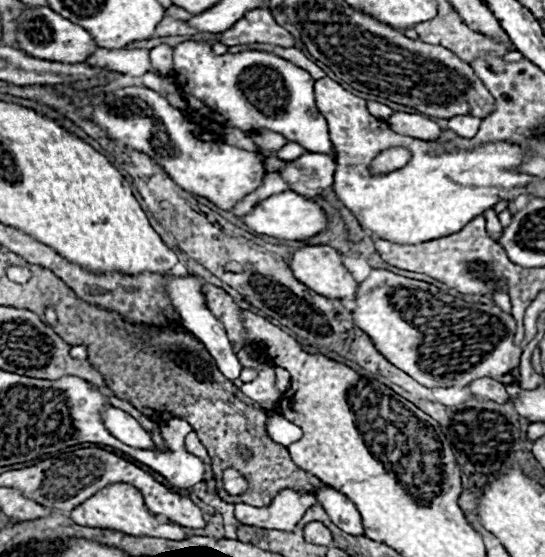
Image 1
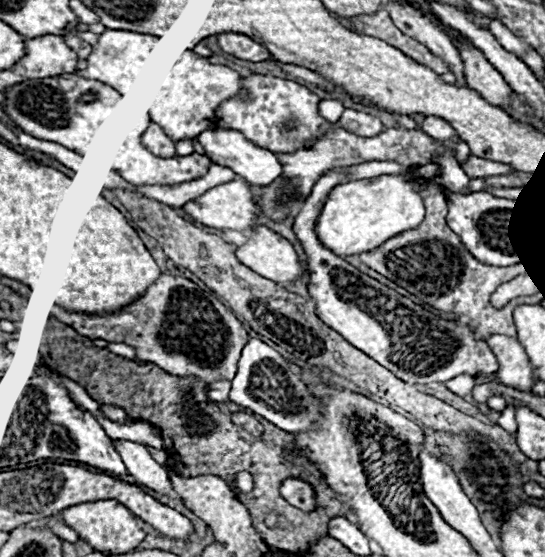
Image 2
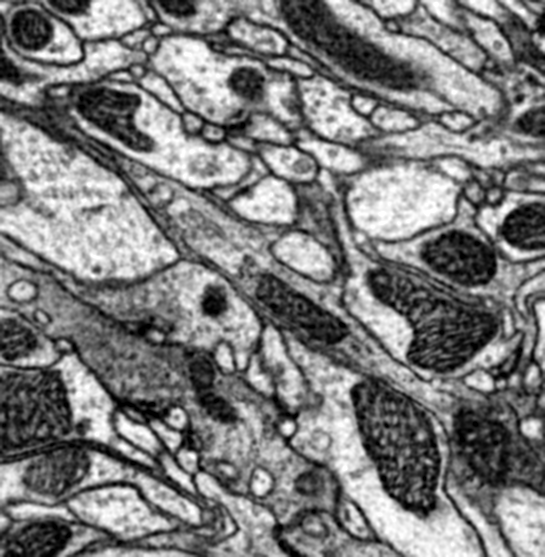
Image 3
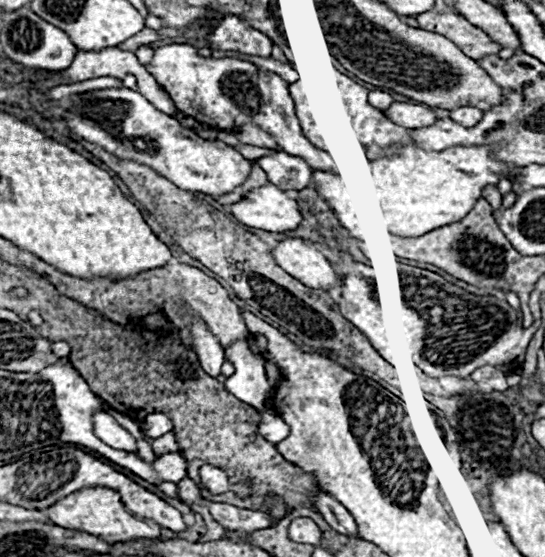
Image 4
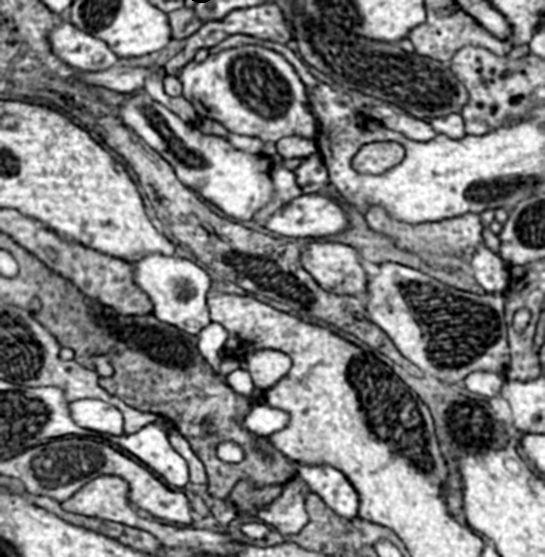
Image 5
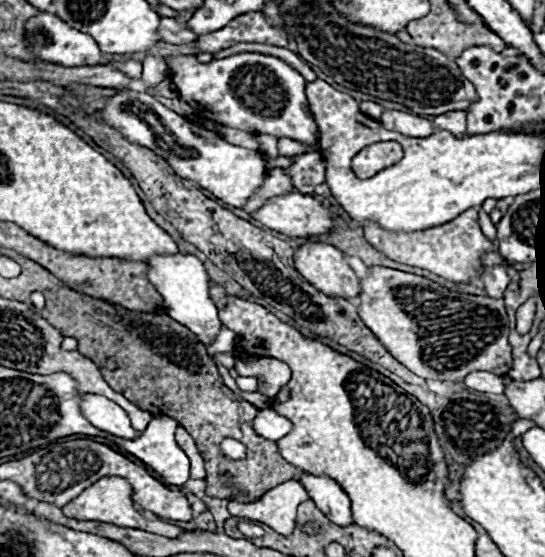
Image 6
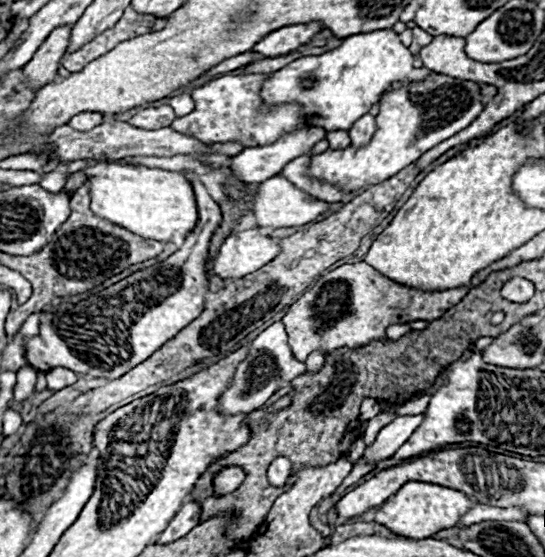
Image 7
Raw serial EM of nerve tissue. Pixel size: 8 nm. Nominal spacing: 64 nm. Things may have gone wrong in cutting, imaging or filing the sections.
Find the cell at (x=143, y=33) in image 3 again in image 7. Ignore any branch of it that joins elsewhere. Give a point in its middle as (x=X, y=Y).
(x=420, y=39)

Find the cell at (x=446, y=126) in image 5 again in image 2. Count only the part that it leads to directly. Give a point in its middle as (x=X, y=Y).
(x=438, y=130)

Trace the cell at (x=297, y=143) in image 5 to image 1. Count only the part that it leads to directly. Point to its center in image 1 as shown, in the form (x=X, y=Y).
(x=291, y=150)

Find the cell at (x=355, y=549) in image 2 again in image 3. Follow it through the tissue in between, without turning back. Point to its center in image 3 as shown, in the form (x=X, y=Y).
(x=351, y=518)

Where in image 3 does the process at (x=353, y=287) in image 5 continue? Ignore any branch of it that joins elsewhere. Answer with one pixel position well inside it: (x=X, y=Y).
(x=303, y=253)

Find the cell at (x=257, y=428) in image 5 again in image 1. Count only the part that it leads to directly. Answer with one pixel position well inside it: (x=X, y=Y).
(x=282, y=432)

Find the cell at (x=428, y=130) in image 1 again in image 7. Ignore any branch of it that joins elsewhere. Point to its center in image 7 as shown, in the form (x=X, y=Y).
(x=155, y=118)

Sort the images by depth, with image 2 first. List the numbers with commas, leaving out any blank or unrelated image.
2, 7, 3, 4, 1, 6, 5

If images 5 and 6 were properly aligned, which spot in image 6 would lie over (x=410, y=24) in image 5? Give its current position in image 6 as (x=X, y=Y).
(x=414, y=19)

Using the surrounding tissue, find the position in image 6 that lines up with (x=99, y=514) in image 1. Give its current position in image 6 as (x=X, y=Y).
(x=90, y=508)

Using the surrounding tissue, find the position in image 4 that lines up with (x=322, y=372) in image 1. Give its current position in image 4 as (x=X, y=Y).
(x=316, y=367)

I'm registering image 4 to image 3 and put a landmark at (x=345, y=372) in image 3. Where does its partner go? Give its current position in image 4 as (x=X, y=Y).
(x=338, y=375)

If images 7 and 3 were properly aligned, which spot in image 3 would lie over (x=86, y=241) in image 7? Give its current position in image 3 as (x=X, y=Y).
(x=456, y=246)

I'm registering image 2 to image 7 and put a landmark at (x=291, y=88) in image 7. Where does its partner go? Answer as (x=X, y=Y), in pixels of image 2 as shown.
(x=233, y=95)

